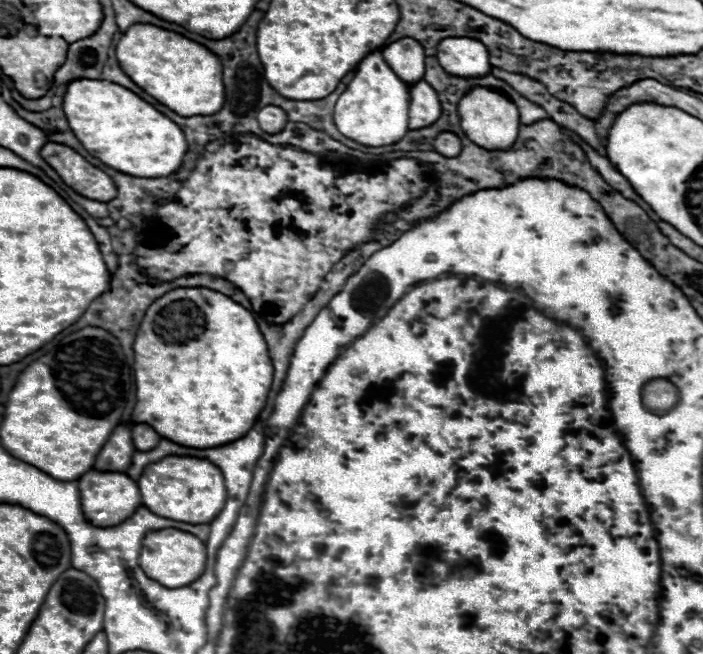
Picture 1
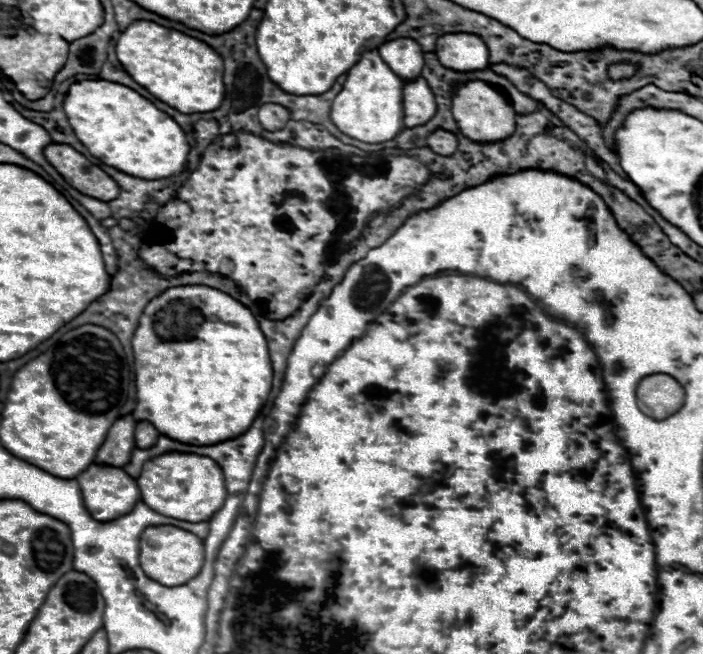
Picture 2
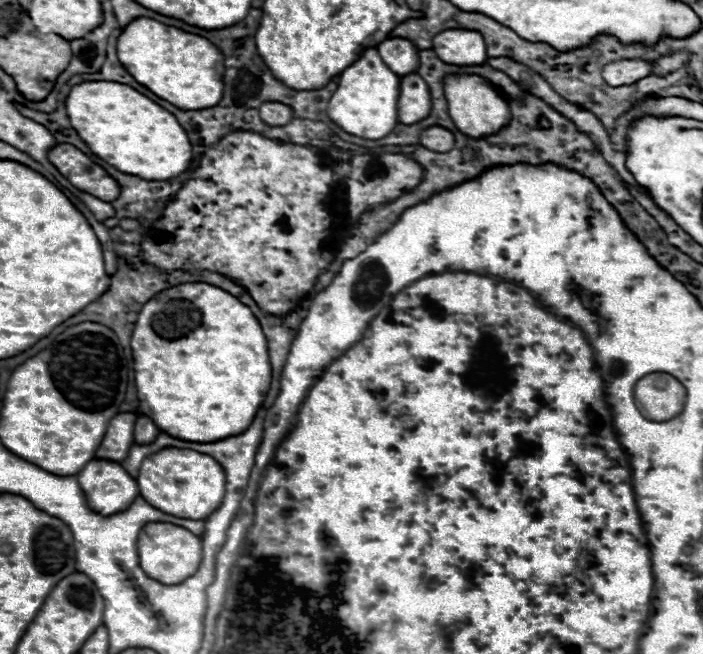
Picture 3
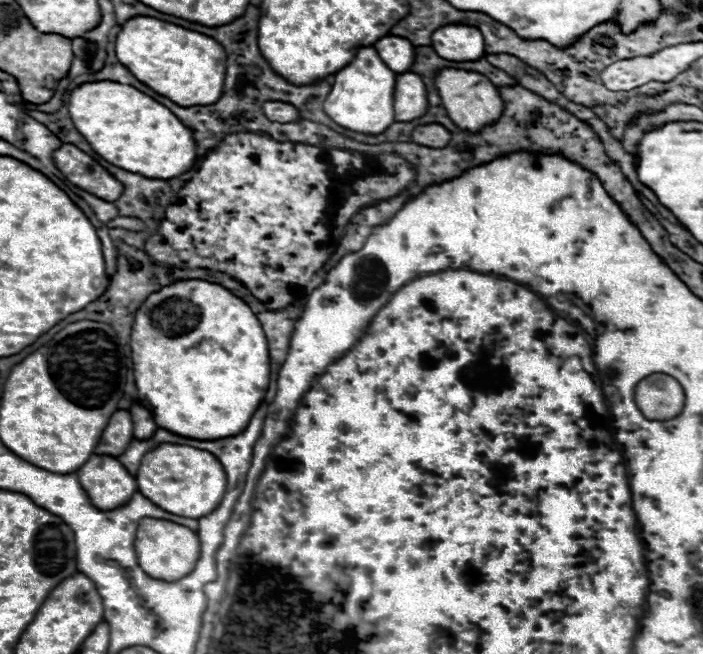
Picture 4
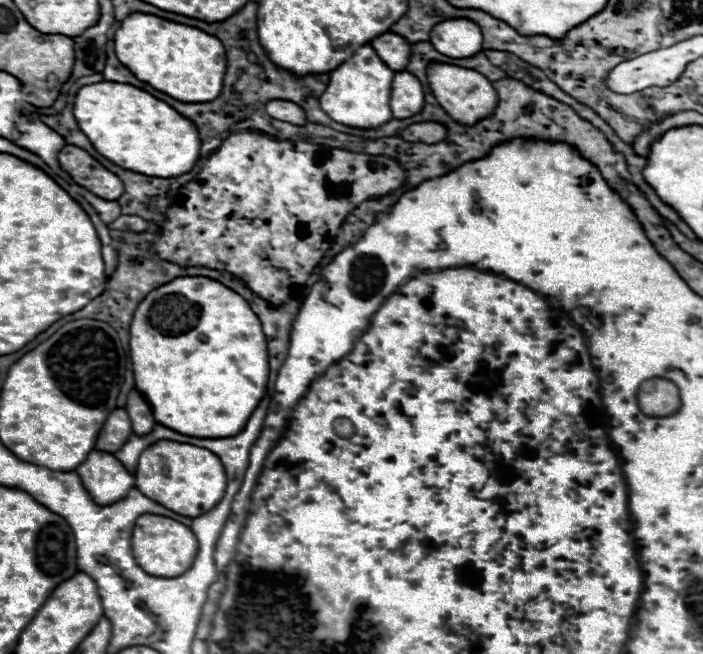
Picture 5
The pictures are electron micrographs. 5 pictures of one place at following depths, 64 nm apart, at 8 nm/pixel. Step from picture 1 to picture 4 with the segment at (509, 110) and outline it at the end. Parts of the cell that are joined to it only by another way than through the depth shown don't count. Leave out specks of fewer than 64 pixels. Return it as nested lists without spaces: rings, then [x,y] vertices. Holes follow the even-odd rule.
[[[442,68],[434,76],[434,84],[448,116],[462,130],[480,130],[480,126],[486,126],[488,122],[496,122],[496,118],[500,118],[502,98],[496,86],[484,74],[458,68]]]

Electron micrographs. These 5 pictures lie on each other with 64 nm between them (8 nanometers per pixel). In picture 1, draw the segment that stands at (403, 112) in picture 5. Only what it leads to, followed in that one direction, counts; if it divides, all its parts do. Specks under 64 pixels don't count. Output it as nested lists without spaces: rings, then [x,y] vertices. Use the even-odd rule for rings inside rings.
[[[420,80],[408,86],[408,94],[410,94],[410,106],[408,106],[410,130],[430,126],[440,116],[440,100],[436,90],[432,90],[428,82]]]

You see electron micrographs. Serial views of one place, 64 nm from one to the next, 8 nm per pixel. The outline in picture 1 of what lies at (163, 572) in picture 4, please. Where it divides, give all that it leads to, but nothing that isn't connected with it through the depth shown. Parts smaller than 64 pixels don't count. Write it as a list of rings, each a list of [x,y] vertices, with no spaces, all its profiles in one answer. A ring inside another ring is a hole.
[[[176,528],[152,530],[142,540],[140,550],[140,568],[156,582],[166,588],[182,588],[196,578],[202,576],[206,566],[206,544],[190,532],[182,532]]]

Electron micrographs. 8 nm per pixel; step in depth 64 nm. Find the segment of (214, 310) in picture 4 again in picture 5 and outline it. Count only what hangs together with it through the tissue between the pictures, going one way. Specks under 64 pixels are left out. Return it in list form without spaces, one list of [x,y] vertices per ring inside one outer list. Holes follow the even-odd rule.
[[[178,276],[146,294],[130,324],[130,360],[136,388],[152,406],[156,422],[196,438],[238,434],[268,384],[268,348],[258,316],[240,294],[206,276]]]

